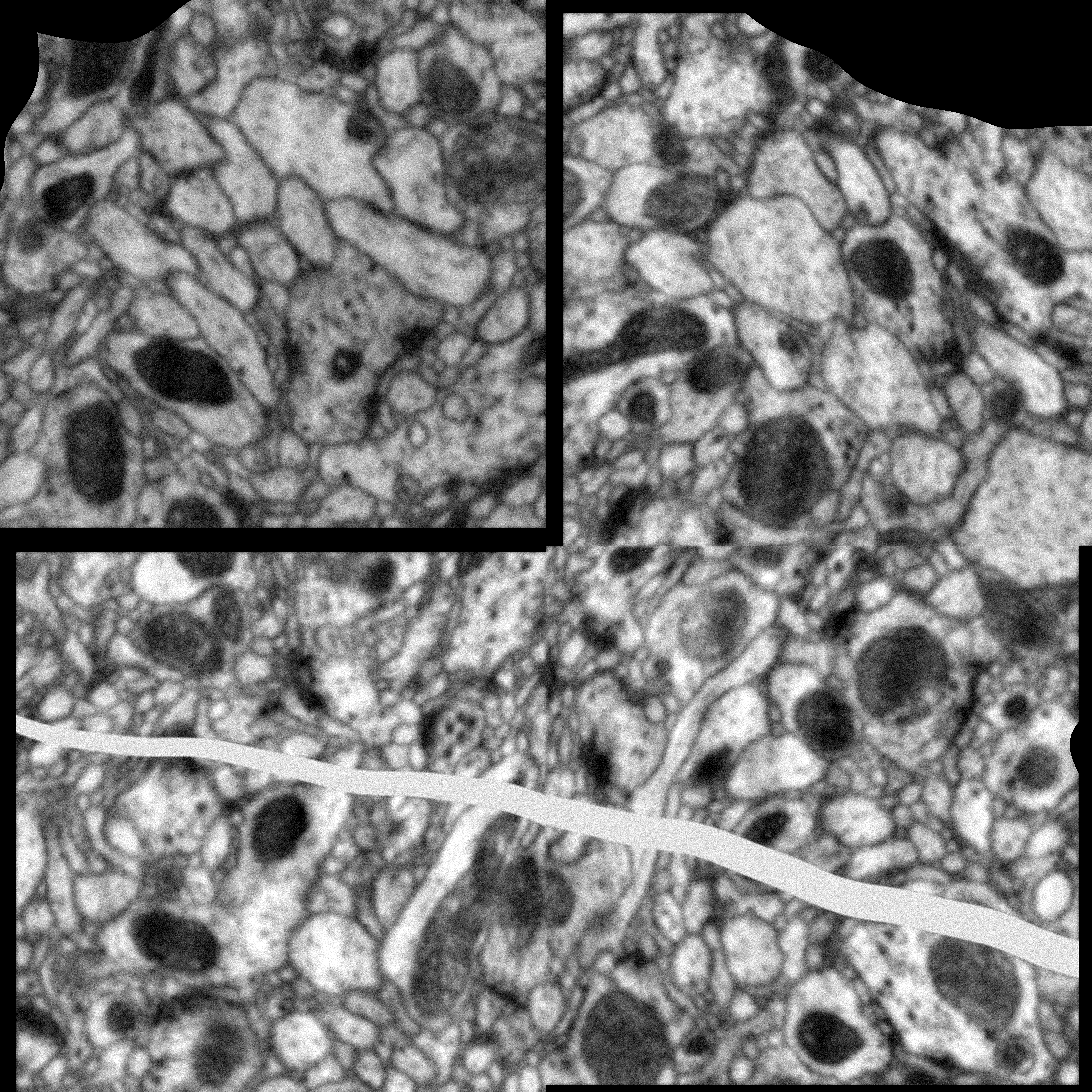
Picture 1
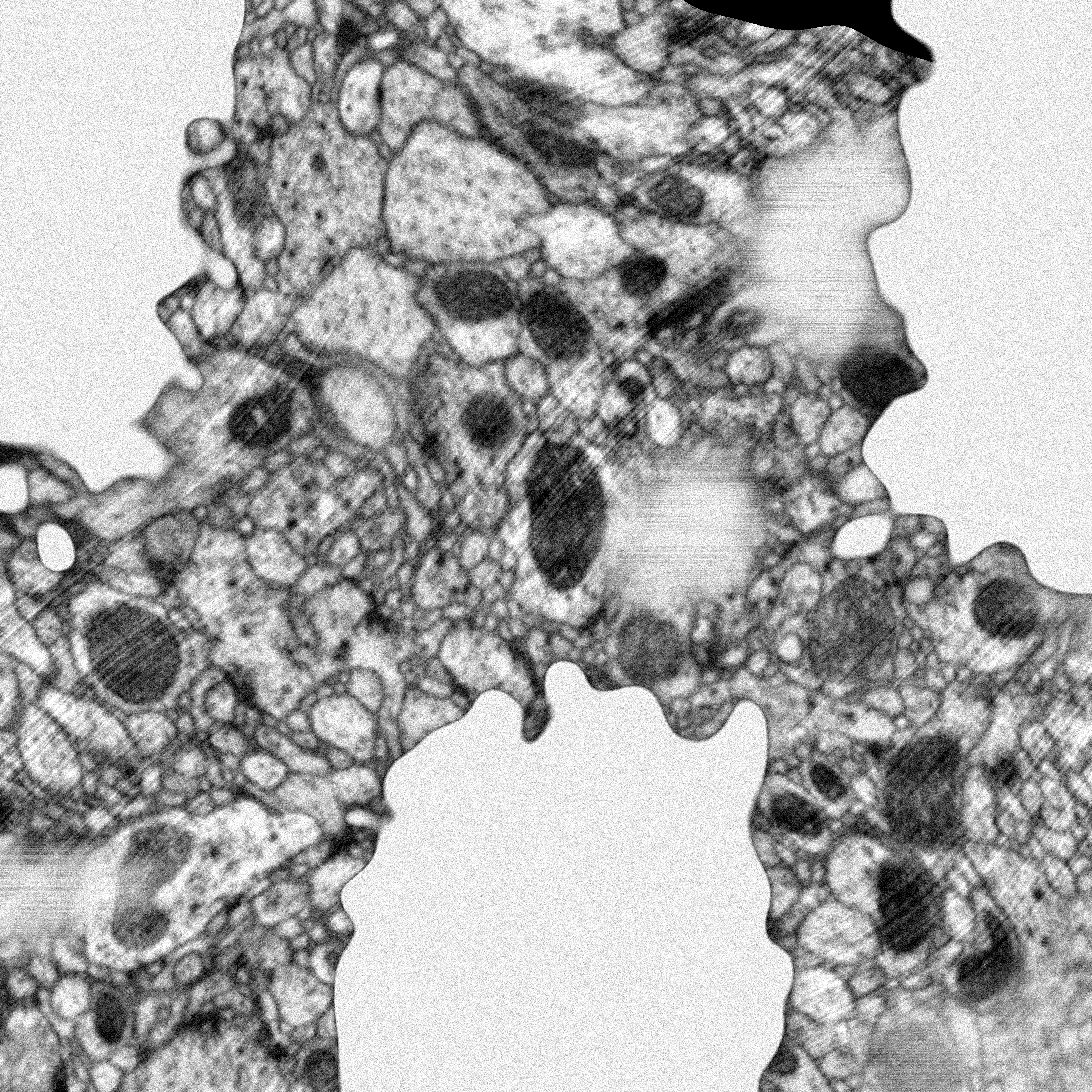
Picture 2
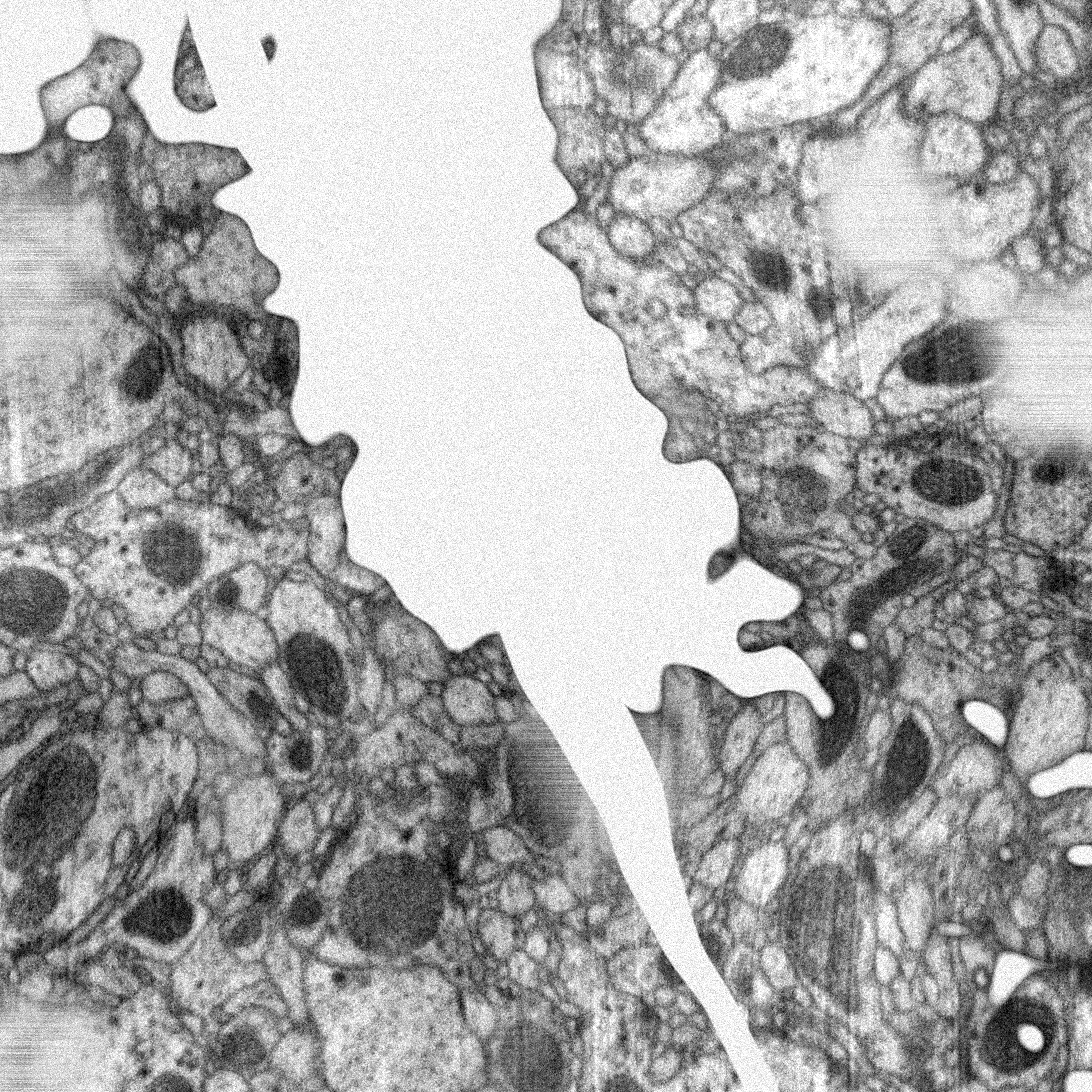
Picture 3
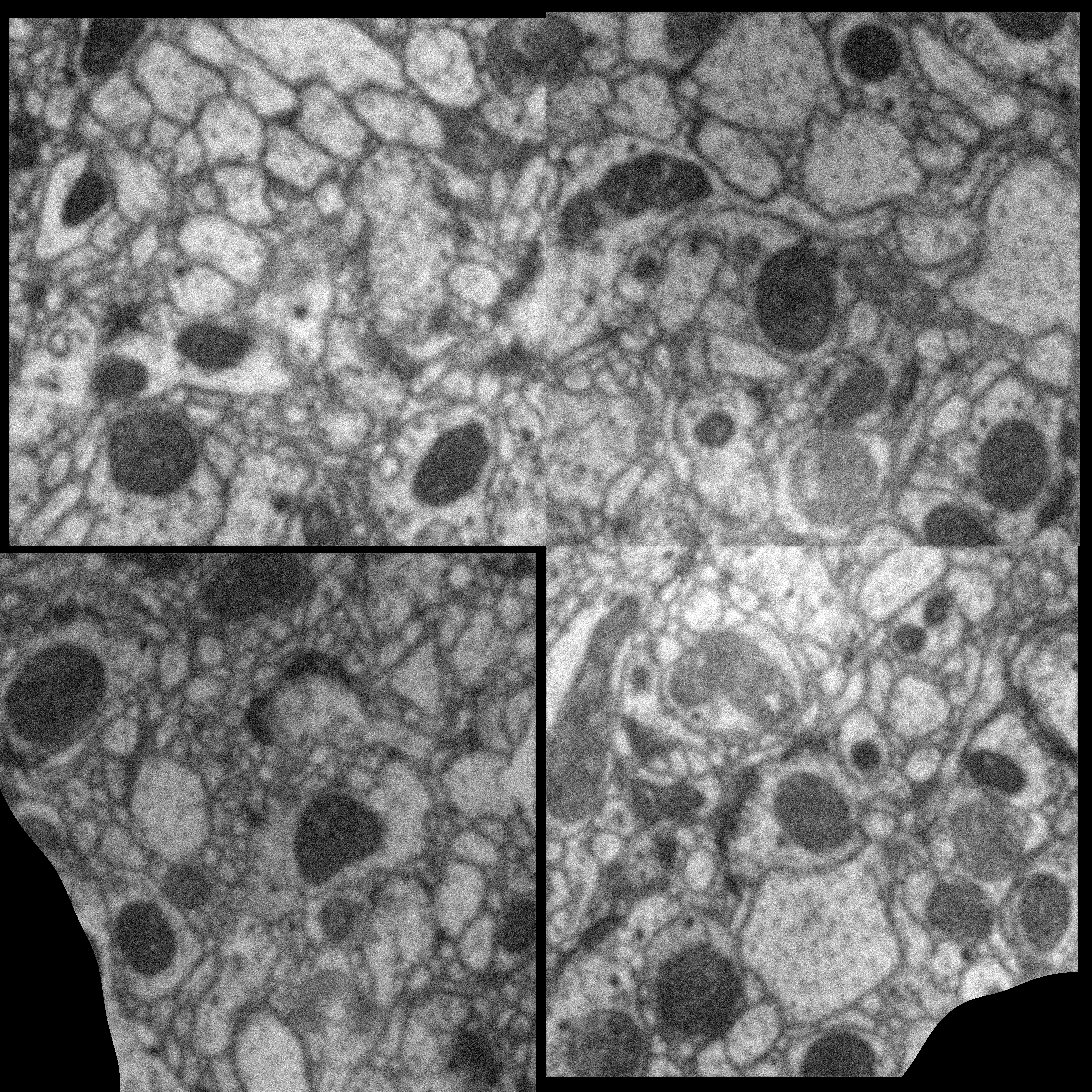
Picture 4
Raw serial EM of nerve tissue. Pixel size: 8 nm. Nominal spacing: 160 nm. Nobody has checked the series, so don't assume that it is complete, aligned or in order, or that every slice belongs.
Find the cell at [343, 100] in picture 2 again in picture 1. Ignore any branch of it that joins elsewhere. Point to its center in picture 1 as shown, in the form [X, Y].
[859, 183]

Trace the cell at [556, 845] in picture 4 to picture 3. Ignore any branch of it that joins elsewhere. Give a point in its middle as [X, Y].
[629, 921]

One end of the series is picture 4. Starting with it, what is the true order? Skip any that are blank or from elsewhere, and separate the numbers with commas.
4, 1, 3, 2

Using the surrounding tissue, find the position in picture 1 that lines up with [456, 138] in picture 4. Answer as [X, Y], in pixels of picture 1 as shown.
[403, 241]

